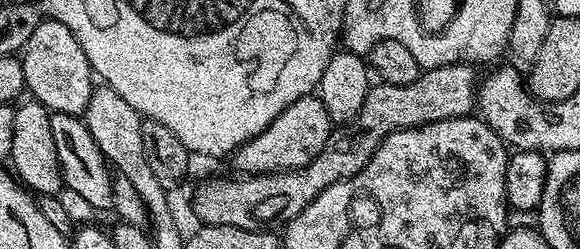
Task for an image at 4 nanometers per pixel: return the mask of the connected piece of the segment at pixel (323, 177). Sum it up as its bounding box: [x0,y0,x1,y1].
[191,64,477,232]

